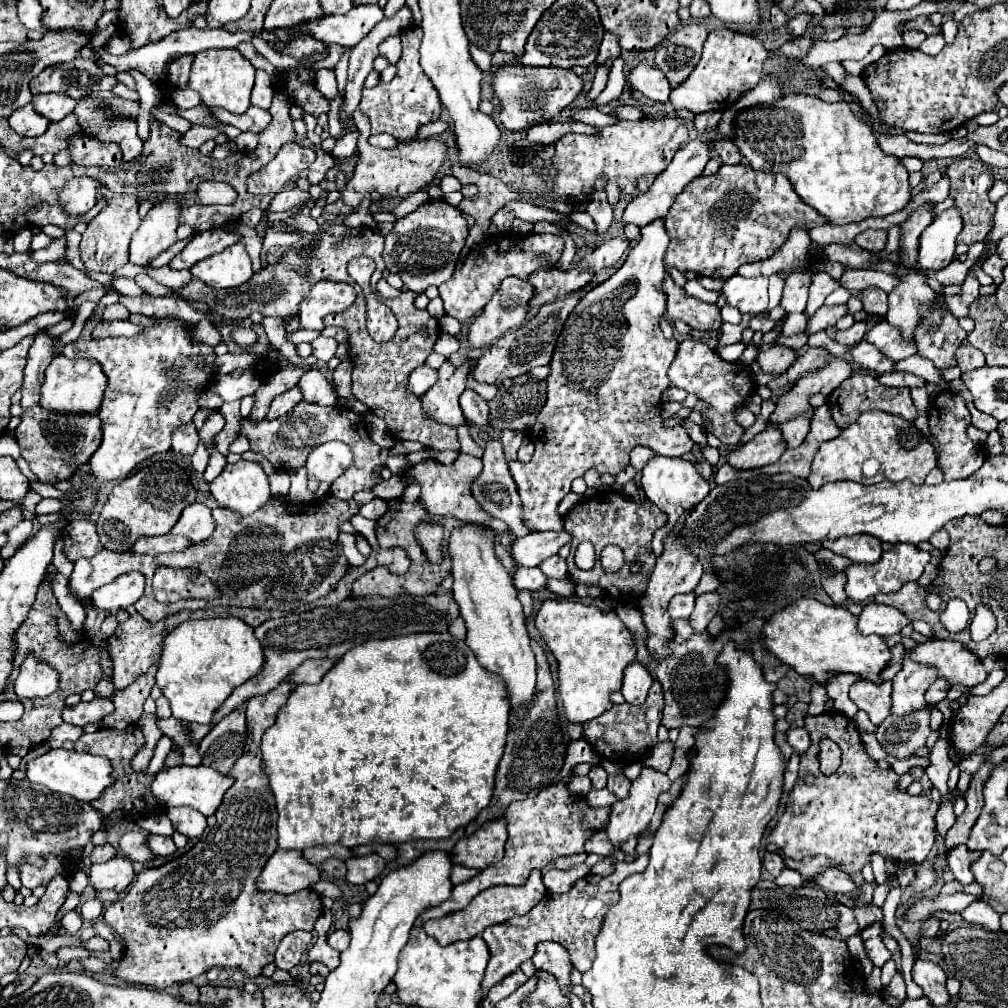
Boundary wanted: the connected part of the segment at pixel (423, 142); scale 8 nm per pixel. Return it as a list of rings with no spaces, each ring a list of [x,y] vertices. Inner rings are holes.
[[[357,108],[353,113],[357,130],[360,132],[359,151],[361,157],[357,161],[357,173],[353,171],[351,181],[347,183],[345,191],[341,193],[341,199],[351,205],[357,207],[365,197],[371,195],[371,189],[379,191],[385,199],[395,199],[399,195],[409,195],[415,193],[427,185],[431,185],[431,181],[437,177],[437,171],[441,169],[445,157],[447,157],[447,145],[445,141],[439,141],[435,137],[429,139],[413,139],[409,143],[399,143],[397,147],[391,149],[379,149],[367,143],[367,137],[370,136],[370,123],[368,117]]]

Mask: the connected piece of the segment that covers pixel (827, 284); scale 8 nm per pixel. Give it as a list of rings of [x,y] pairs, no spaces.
[[[827,273],[823,275],[817,275],[809,287],[809,309],[807,309],[807,315],[811,317],[825,301],[825,297],[835,291],[839,287],[839,283],[835,279],[831,279]]]

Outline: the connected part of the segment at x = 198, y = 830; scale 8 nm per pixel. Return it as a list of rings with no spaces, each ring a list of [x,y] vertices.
[[[171,807],[167,809],[167,817],[171,819],[175,831],[187,839],[199,839],[207,829],[207,819],[191,807]]]

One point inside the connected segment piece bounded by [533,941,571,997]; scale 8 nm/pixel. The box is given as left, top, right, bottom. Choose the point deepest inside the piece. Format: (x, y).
(549, 956)

